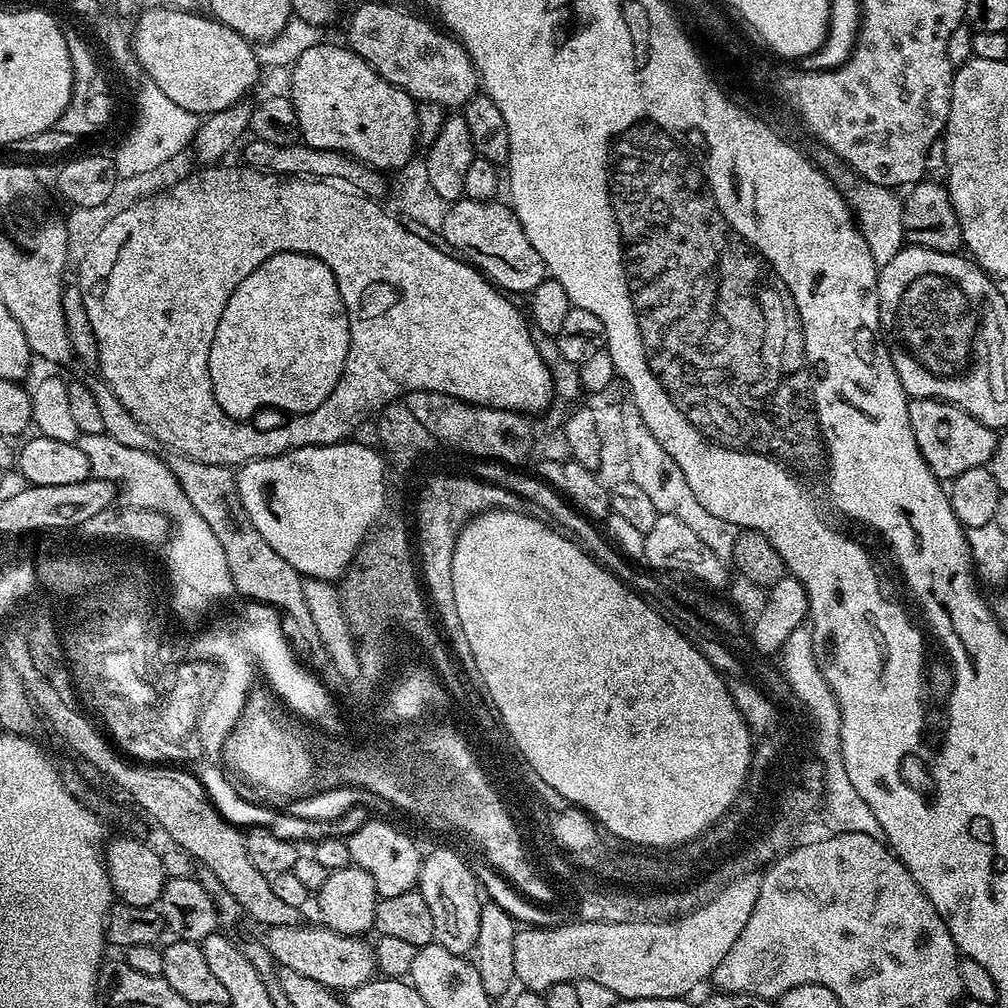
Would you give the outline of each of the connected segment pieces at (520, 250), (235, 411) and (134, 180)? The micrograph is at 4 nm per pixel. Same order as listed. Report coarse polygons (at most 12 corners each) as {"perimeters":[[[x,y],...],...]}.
{"perimeters":[[[449,203],[439,235],[508,294],[531,294],[544,259],[507,203]],[[294,251],[227,298],[212,393],[228,417],[306,415],[350,342],[338,279]],[[187,151],[153,170],[117,177],[98,208],[73,207],[64,220],[69,263],[85,260],[122,208],[188,177]]]}

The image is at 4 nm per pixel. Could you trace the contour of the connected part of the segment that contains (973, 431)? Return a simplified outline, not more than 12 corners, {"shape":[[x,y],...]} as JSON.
{"shape":[[935,398],[908,402],[914,442],[937,480],[983,468],[997,429]]}

